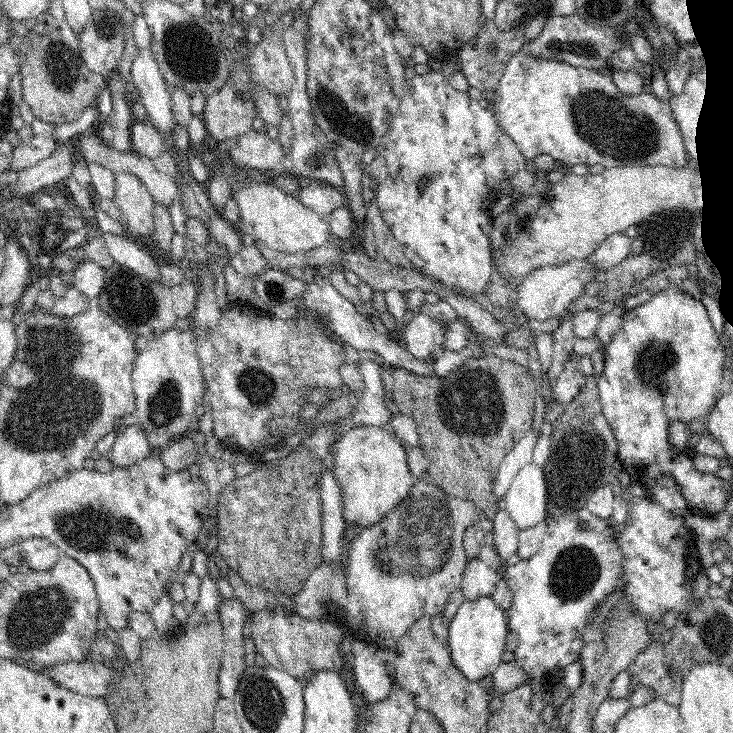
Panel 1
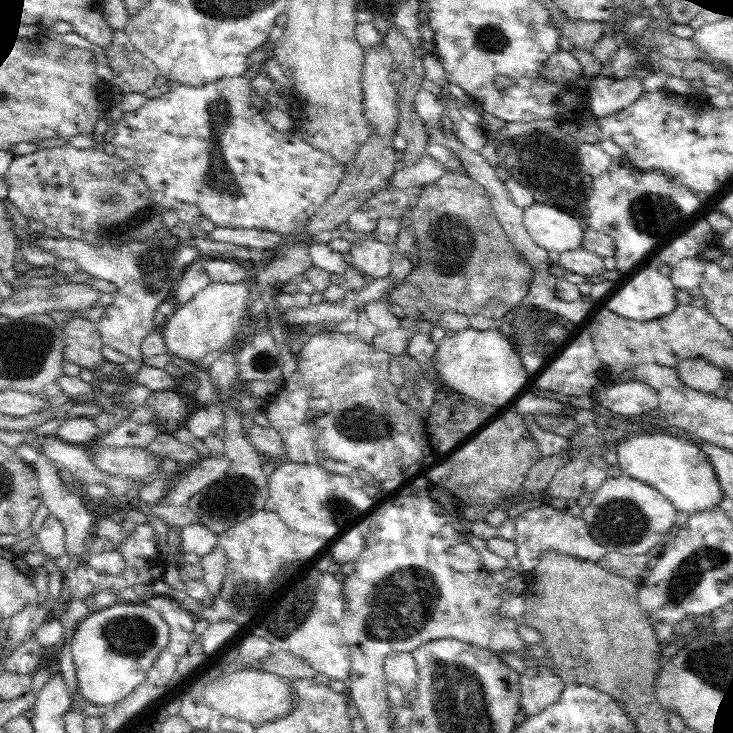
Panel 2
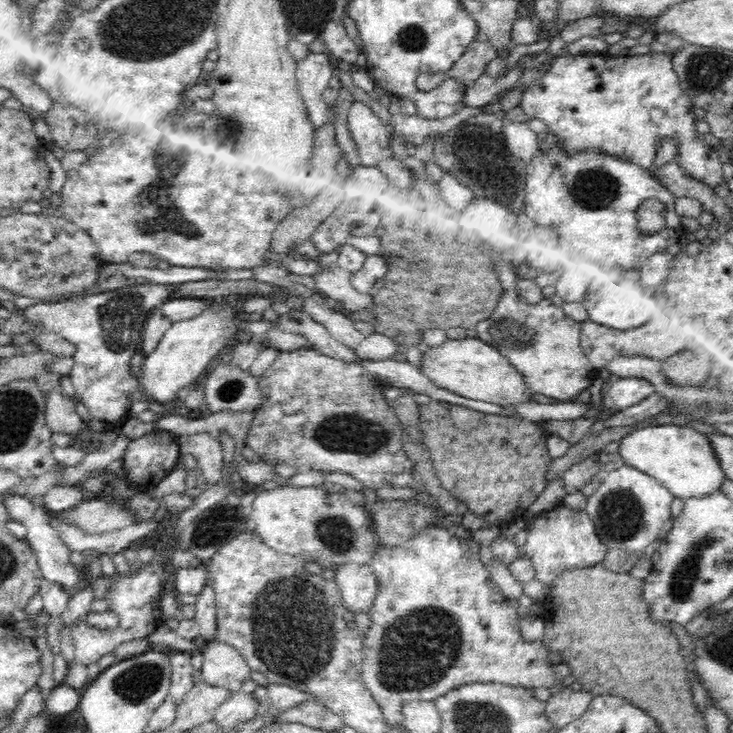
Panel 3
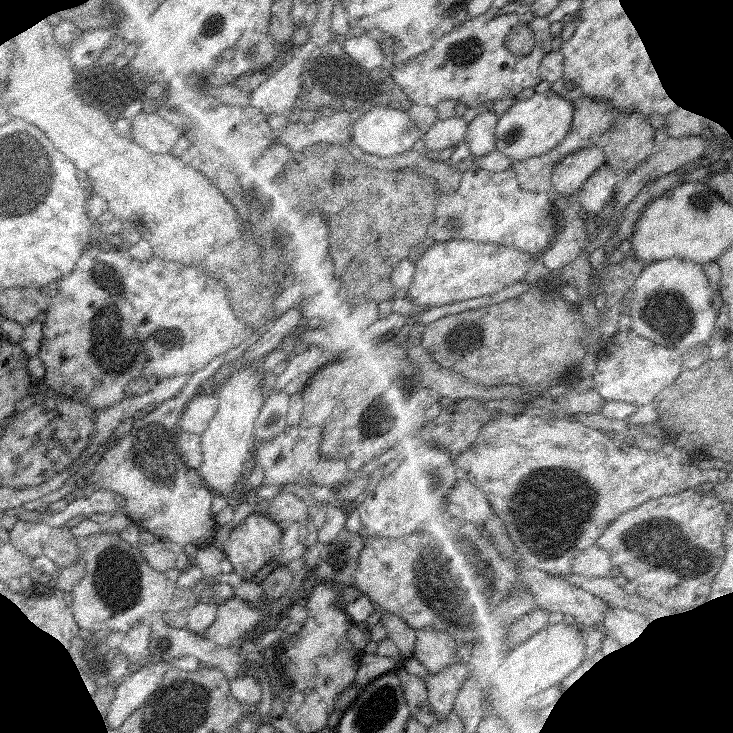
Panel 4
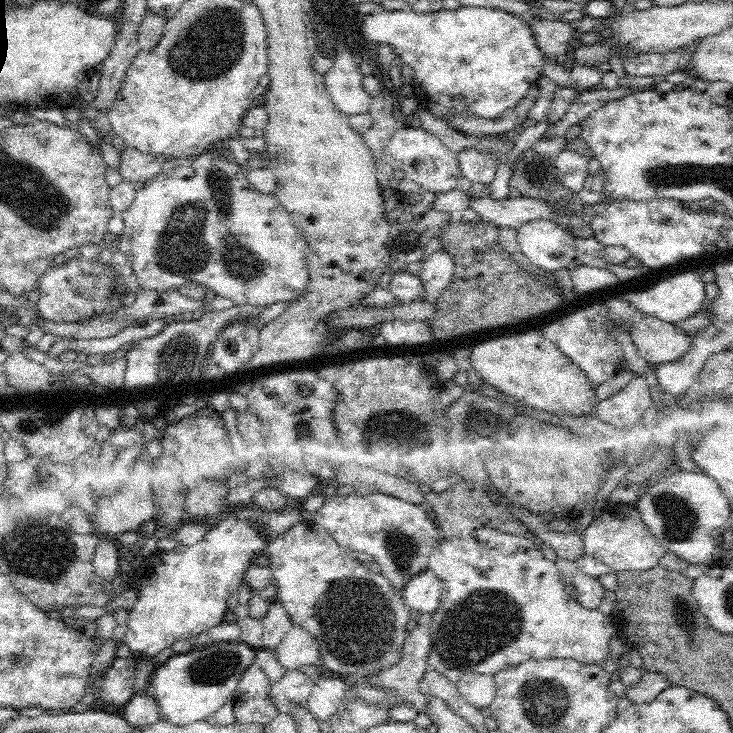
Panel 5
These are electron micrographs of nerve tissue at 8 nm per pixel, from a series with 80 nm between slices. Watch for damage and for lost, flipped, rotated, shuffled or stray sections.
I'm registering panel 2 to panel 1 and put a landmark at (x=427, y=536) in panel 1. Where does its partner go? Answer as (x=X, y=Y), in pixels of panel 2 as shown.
(x=547, y=332)

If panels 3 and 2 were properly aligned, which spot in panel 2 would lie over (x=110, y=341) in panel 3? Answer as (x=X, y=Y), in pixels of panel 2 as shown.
(x=143, y=287)

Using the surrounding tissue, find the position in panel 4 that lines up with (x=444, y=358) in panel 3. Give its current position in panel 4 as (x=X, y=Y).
(x=416, y=283)

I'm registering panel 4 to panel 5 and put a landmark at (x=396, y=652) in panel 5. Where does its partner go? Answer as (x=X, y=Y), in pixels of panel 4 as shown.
(x=494, y=572)

